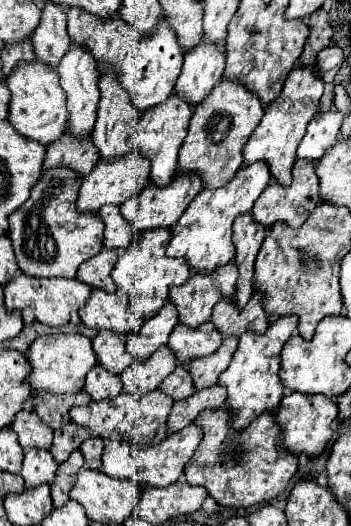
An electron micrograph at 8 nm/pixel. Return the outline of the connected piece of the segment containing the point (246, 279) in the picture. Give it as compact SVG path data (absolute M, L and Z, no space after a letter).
M251 213L239 215L235 219L233 227L233 243L237 249L235 261L239 267L239 279L237 279L237 305L245 307L253 293L253 275L255 275L255 257L257 251L267 235L267 227L261 227L261 223L253 223Z

